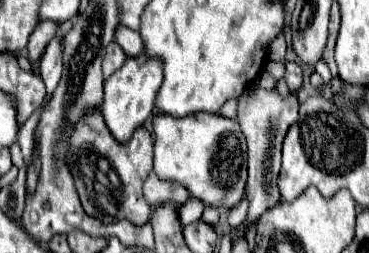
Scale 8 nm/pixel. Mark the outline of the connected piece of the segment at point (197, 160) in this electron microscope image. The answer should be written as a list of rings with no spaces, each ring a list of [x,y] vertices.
[[[197,113],[197,115],[185,115],[181,119],[171,117],[171,115],[155,115],[153,127],[155,127],[155,173],[157,173],[157,177],[179,181],[181,185],[187,187],[191,197],[197,197],[205,205],[211,205],[211,207],[233,209],[243,199],[243,195],[245,195],[245,139],[241,139],[241,129],[239,129],[239,123],[235,119],[227,119],[227,117],[221,117],[217,113]]]

